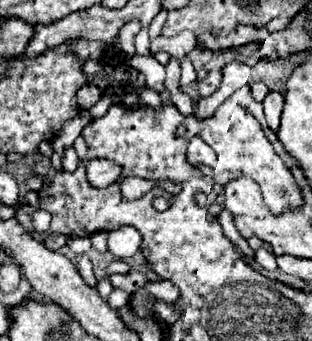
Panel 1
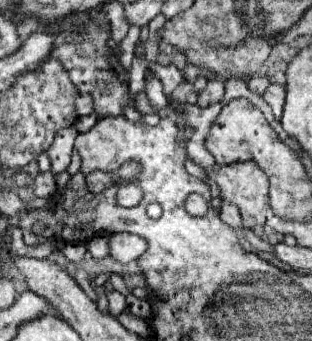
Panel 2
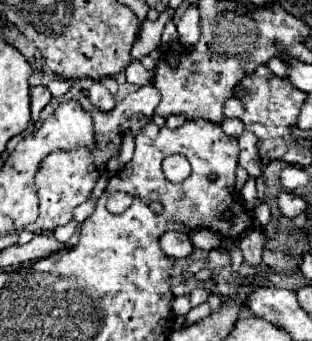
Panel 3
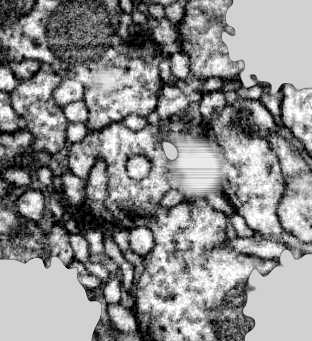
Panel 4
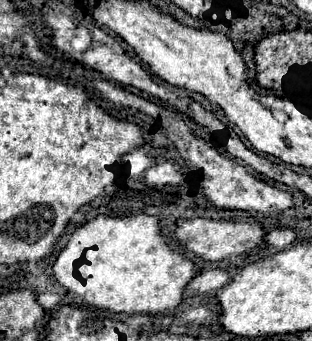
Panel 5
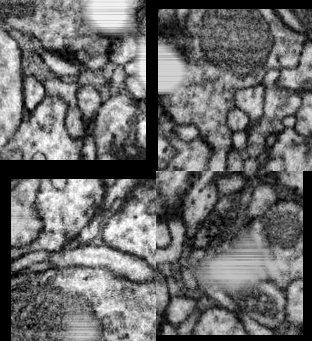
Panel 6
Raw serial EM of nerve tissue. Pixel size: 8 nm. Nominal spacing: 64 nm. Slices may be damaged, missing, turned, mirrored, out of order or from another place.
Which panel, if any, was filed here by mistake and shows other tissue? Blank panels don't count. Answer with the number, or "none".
5

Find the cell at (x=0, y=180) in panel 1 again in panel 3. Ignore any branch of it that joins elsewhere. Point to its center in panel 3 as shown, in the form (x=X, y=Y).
(x=289, y=207)

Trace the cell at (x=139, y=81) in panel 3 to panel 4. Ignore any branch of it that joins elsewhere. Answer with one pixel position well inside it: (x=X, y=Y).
(x=179, y=64)

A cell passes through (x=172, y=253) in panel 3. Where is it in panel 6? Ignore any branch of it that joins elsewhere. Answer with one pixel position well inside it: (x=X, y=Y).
(x=159, y=236)

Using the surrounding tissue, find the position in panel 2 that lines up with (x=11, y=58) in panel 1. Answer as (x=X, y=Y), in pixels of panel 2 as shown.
(x=8, y=66)

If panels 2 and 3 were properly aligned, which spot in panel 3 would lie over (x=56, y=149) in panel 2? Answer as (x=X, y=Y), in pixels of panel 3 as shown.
(x=255, y=149)

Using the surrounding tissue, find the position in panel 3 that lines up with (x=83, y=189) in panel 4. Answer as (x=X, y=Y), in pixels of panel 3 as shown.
(x=228, y=189)

